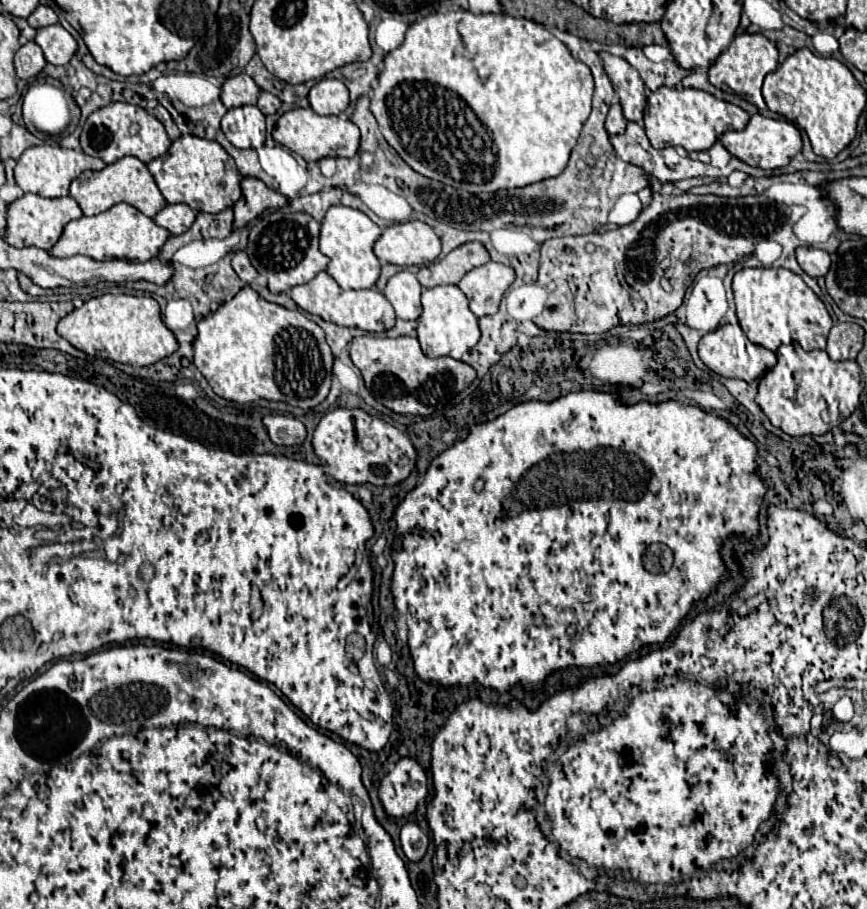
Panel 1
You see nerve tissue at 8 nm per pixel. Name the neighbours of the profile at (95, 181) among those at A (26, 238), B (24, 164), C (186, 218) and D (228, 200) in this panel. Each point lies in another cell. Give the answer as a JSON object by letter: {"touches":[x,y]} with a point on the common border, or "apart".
{"A":{"touches":[77,203]},"B":{"touches":[81,173]},"C":{"touches":[160,210]},"D":{"touches":[156,184]}}

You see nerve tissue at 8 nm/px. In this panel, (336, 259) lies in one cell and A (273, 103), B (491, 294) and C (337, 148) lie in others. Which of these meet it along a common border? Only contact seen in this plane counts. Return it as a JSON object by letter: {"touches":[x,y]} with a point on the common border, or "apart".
{"A":"apart","B":"apart","C":"apart"}

